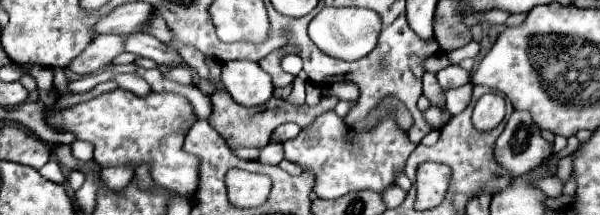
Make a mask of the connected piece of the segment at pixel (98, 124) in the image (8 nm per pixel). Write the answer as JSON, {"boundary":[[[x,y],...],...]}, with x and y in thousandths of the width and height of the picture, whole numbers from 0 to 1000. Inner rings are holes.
{"boundary":[[[38,302],[38,340],[48,340],[62,377],[65,470],[72,470],[72,553],[92,609],[115,609],[135,656],[148,656],[155,693],[155,740],[168,777],[218,767],[232,777],[245,758],[252,777],[252,823],[262,860],[292,888],[295,907],[318,916],[328,879],[328,740],[305,702],[308,628],[328,535],[312,451],[295,433],[258,433],[228,451],[208,414],[188,414],[168,433],[165,451],[128,479],[122,498],[95,507],[95,423],[88,395],[88,321],[68,302]]]}

